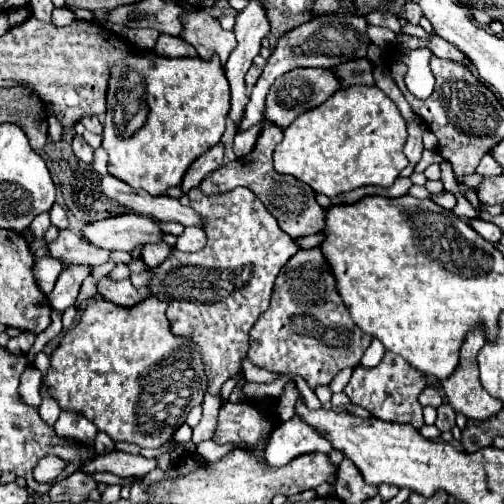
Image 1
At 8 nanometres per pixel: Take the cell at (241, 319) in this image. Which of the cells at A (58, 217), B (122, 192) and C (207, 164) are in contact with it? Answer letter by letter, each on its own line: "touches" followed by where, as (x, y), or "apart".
A: apart
B: touches (200, 215)
C: touches (190, 189)

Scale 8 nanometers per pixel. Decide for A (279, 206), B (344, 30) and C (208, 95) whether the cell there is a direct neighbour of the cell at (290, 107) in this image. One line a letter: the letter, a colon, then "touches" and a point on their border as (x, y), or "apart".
A: touches (274, 123)
B: touches (285, 73)
C: apart

